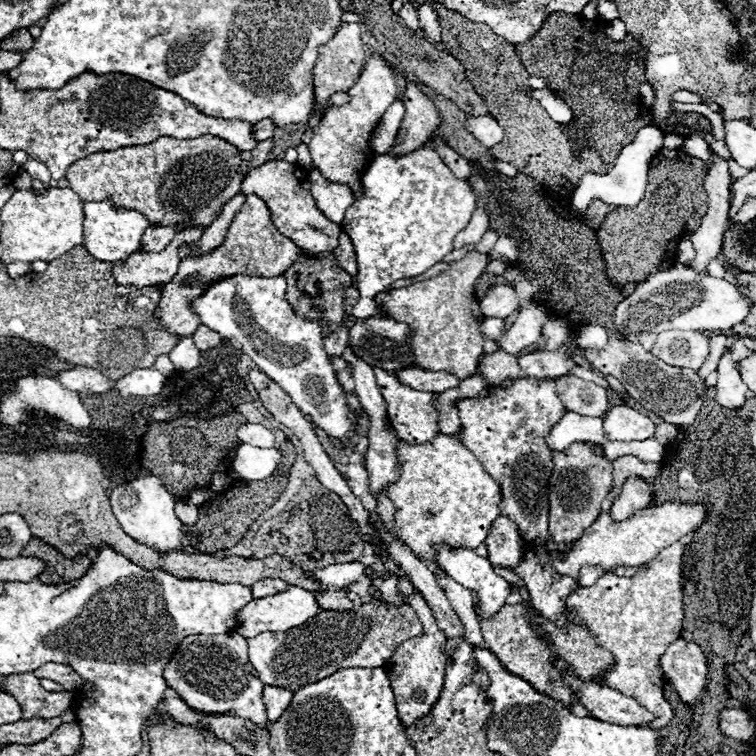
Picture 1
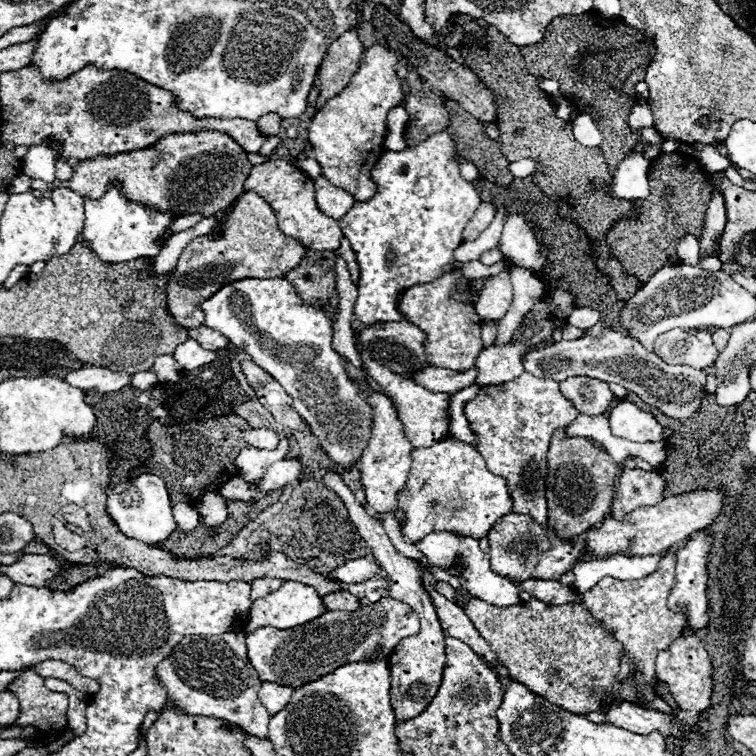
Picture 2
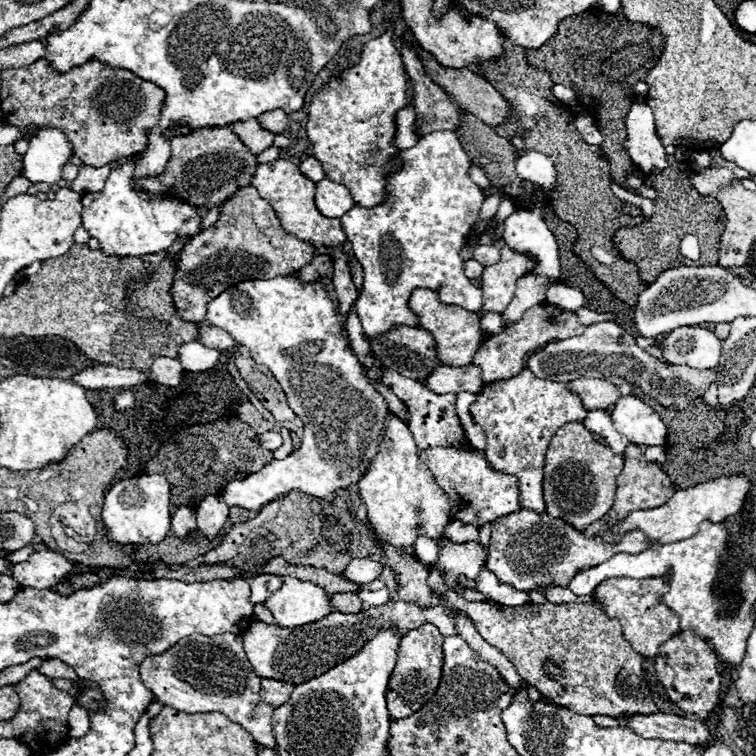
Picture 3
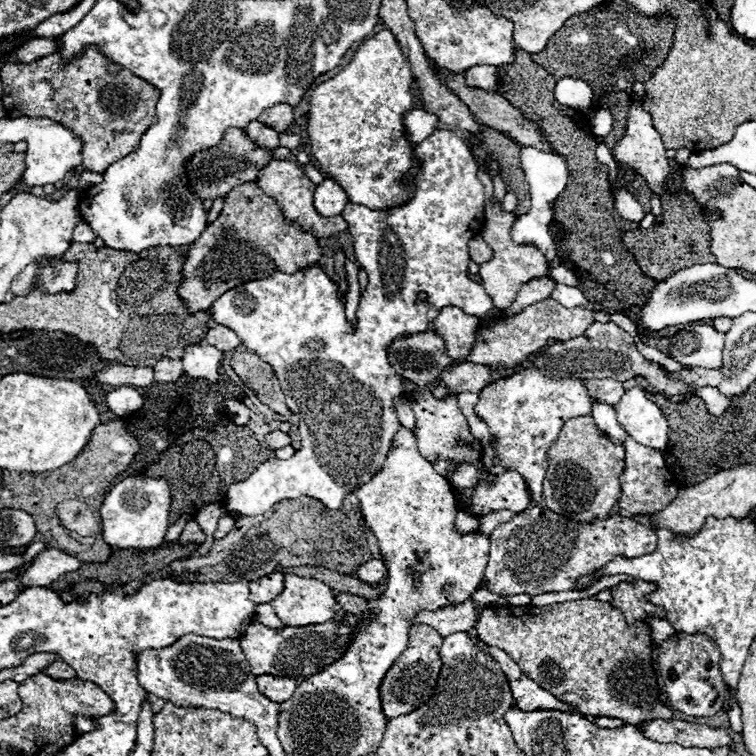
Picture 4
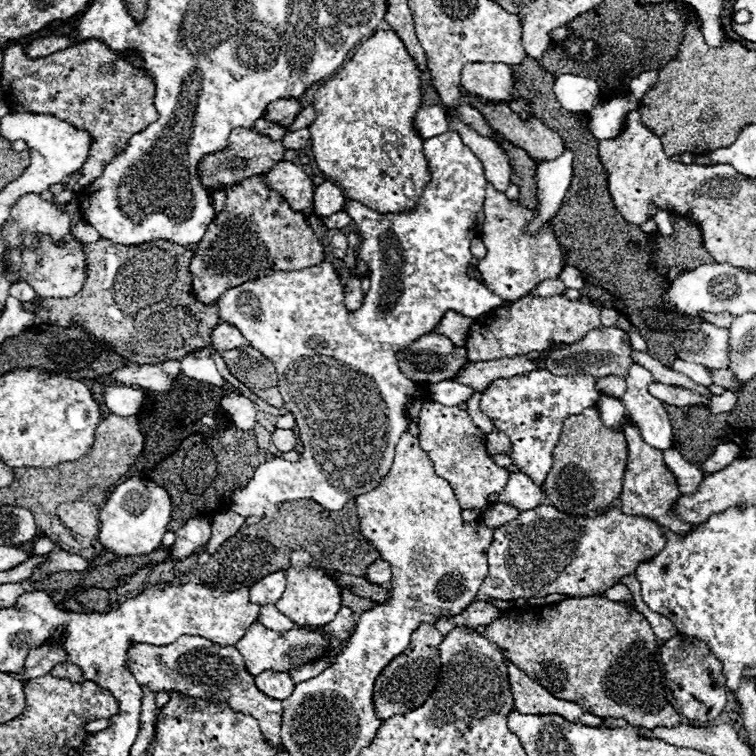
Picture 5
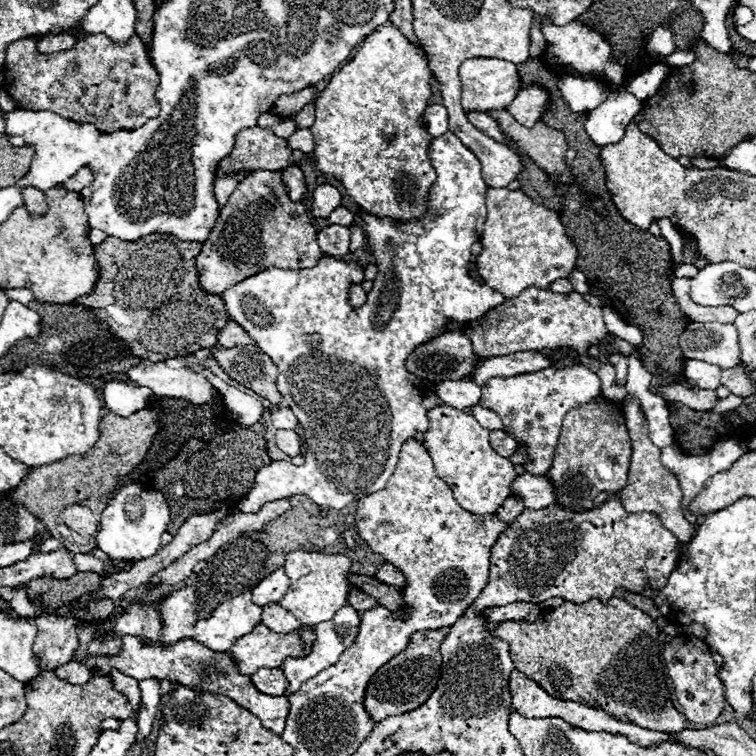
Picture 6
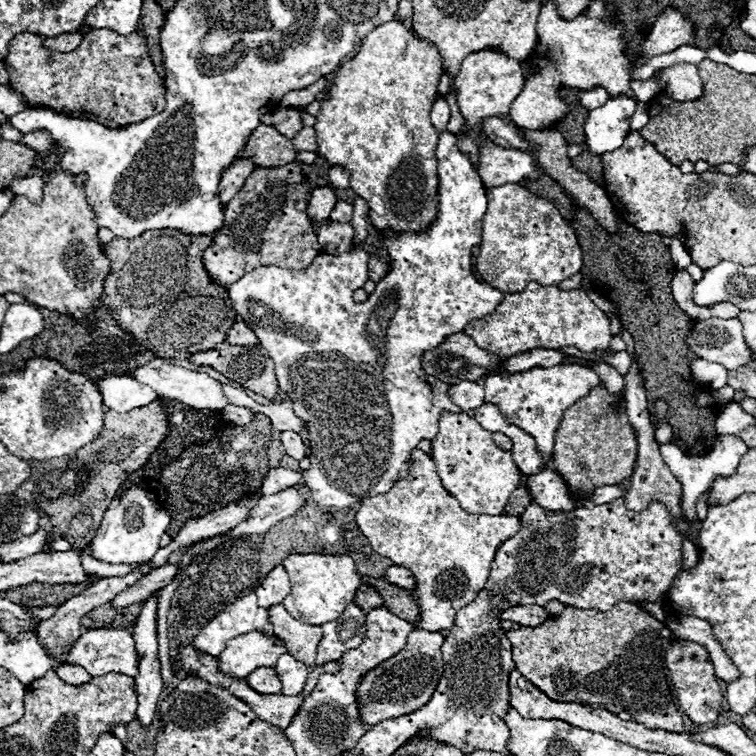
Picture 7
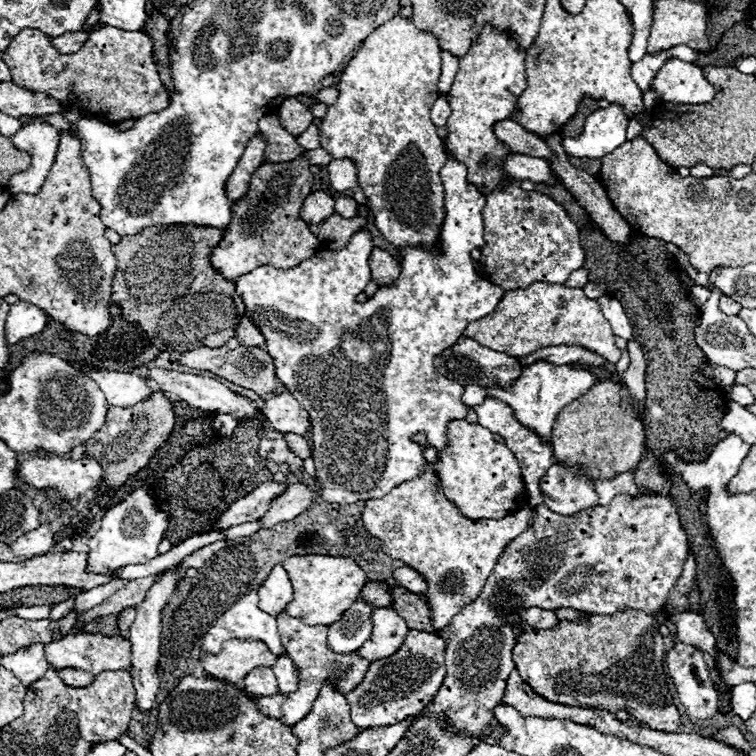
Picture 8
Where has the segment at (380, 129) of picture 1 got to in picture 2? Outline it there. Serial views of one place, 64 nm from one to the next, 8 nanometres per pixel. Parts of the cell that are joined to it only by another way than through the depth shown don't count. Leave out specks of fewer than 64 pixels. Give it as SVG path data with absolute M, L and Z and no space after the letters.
M396 106L388 112L386 116L386 136L382 140L384 150L404 150L406 140L404 140L404 126L406 126L406 110L404 106Z

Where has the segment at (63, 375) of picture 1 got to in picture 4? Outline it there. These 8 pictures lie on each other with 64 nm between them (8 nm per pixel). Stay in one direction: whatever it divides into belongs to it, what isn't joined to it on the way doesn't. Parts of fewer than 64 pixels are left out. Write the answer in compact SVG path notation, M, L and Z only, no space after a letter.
M112 364L100 372L96 372L92 378L88 378L90 384L108 384L108 386L150 386L154 384L154 372L150 366L138 368L138 366L120 366Z

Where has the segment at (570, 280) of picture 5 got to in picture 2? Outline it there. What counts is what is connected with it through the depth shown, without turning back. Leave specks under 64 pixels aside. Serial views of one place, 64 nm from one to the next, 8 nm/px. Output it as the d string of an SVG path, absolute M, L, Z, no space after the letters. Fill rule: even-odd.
M524 158L524 160L520 160L520 162L510 164L510 172L514 172L516 178L530 176L534 170L536 170L536 164L534 164L534 160L530 160L530 158ZM510 216L504 224L502 238L498 242L500 252L512 260L514 266L522 266L528 270L542 268L542 254L538 240L524 220L524 216Z

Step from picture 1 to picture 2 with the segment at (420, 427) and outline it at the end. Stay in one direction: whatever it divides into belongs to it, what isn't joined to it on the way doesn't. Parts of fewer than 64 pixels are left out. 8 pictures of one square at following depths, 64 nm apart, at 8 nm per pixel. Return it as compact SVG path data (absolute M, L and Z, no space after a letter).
M362 352L362 360L366 364L368 374L380 384L380 388L392 400L392 404L396 408L396 416L404 426L404 434L406 434L406 438L410 440L410 444L414 448L430 446L434 440L442 440L442 436L448 436L448 412L446 412L448 396L438 396L436 392L426 392L426 388L418 388L406 376L394 374L388 368L382 368L380 364L374 364L374 360L370 360L366 356L366 352Z

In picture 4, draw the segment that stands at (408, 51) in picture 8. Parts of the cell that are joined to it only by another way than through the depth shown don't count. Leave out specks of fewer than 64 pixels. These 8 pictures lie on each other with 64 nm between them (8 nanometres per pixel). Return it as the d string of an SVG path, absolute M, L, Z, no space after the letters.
M382 30L356 50L354 60L342 72L316 86L316 90L312 92L310 110L308 110L310 118L306 124L312 156L316 158L320 170L346 190L350 202L368 206L372 210L380 210L380 208L392 208L410 198L408 194L412 190L404 188L400 184L400 178L416 166L416 160L412 156L414 146L410 146L404 140L404 126L402 126L402 114L414 108L412 84L414 84L414 76L410 72L408 60L400 50L398 40L394 38L392 32Z

